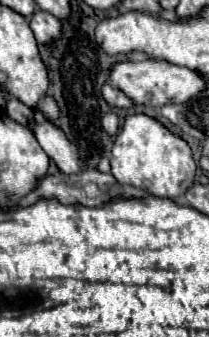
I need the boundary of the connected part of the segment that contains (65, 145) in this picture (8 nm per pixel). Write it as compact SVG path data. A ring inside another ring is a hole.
M50 122L44 124L36 124L34 126L34 136L38 140L38 144L42 146L42 150L56 160L58 164L62 164L62 172L64 174L74 174L80 172L80 158L78 158L78 148L70 144L70 140L64 136L64 132L56 126L52 126Z

